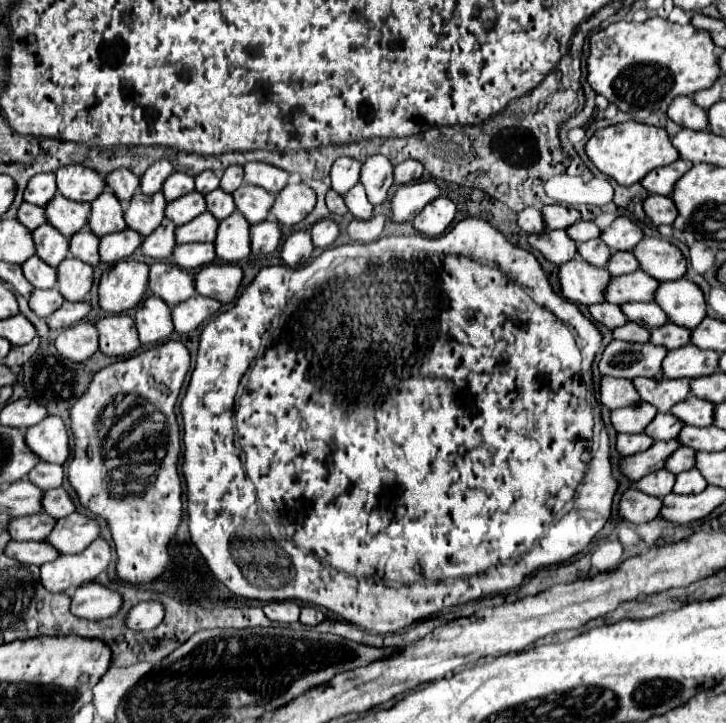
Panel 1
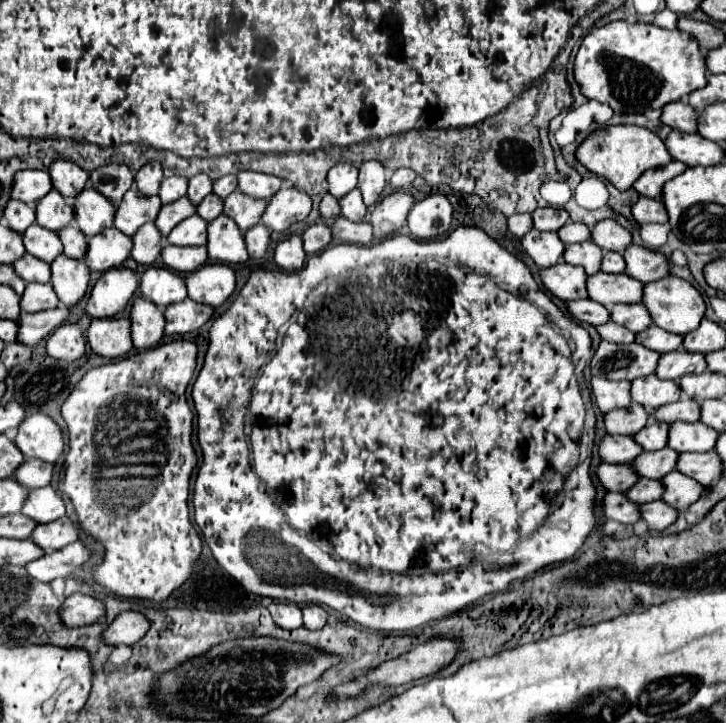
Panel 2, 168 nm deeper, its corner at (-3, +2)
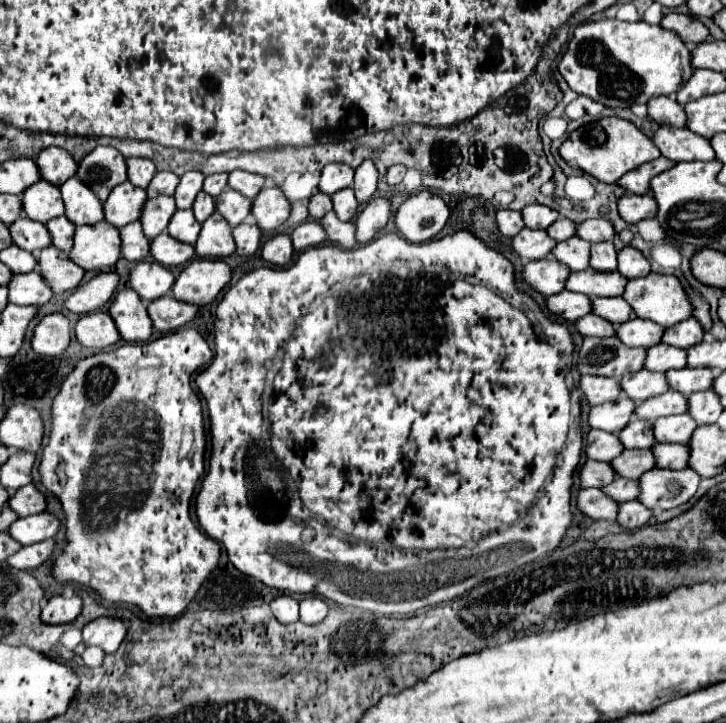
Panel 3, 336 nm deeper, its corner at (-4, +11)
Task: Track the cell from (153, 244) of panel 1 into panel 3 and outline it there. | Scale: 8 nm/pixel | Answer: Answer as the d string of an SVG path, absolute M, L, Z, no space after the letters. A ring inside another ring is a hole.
M138 220L120 228L120 240L122 240L122 258L130 262L140 262L150 254L150 240L144 236Z

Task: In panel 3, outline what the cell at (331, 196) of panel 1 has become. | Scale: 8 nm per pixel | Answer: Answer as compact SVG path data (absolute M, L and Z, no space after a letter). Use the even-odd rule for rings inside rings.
M316 192L312 198L310 198L310 204L308 204L308 212L310 212L310 218L312 220L320 220L324 214L328 214L332 210L332 200L328 194L322 194L322 192Z

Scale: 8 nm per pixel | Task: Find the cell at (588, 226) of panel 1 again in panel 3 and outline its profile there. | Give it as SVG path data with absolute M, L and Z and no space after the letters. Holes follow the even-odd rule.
M558 218L546 232L548 232L548 236L550 236L552 240L556 240L556 242L568 240L568 238L572 238L572 236L576 234L576 224L570 222L568 218Z

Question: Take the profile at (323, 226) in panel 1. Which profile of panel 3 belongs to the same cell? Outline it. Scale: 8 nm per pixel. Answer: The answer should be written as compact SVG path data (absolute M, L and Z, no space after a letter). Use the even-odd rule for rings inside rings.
M308 220L308 222L302 222L294 232L292 232L292 246L294 250L306 250L310 246L318 246L320 242L324 242L326 236L324 236L324 228L314 222L314 220Z

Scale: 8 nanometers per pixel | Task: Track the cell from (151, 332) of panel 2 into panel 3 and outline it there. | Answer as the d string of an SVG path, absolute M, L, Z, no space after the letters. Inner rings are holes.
M132 288L116 294L108 314L112 316L124 342L146 342L152 336L152 320L148 318L146 306Z

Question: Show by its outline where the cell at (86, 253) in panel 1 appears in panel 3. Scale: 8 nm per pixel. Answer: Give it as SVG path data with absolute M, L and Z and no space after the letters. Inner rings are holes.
M60 216L60 218L52 218L48 224L46 224L50 236L52 236L52 244L56 248L60 248L62 252L70 252L72 250L72 236L74 236L74 226L70 224L70 220L66 216Z

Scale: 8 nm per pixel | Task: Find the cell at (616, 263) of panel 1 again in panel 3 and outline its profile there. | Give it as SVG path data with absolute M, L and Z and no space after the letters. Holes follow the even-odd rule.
M598 242L590 248L590 266L598 272L612 272L616 270L616 248L612 242Z

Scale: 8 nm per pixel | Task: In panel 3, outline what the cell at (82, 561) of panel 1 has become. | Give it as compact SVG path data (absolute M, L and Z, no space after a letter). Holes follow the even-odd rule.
M42 540L32 546L20 548L6 562L8 562L8 566L18 568L18 570L32 570L32 568L40 566L42 562L46 562L52 556L52 552L54 552L54 540Z

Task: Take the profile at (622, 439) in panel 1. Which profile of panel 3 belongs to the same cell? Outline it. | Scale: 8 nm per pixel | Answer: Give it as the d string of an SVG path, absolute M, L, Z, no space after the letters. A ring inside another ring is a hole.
M590 430L586 438L586 458L590 460L600 460L600 462L610 462L616 458L624 446L620 444L616 434L604 432L604 430Z

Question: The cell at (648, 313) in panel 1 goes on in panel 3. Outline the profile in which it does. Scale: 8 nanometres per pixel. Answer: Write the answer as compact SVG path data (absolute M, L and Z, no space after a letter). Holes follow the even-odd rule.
M616 296L616 298L594 298L592 300L592 314L620 326L622 322L626 322L630 318L632 308L620 296Z

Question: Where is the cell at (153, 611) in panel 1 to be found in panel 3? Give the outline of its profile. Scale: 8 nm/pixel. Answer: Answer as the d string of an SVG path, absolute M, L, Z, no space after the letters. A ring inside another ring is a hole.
M96 618L82 628L82 640L86 646L98 646L106 654L118 650L126 636L124 622L116 618Z

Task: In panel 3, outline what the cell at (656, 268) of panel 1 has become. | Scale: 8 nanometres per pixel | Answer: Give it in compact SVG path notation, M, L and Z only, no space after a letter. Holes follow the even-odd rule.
M626 246L618 252L618 268L624 278L640 278L650 274L650 262L644 258L644 254L632 246Z

